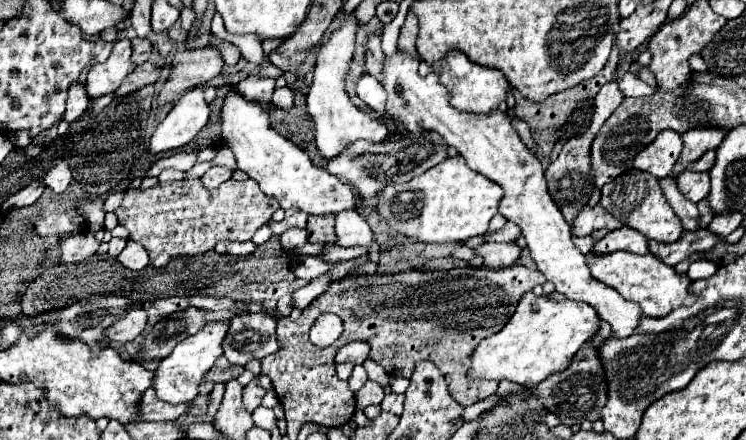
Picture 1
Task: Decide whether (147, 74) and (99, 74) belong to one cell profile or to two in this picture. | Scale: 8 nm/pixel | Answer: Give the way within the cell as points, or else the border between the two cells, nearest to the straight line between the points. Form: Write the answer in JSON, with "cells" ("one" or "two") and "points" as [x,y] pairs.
{"cells":"two","points":[[113,93],[124,82],[124,79],[131,72],[133,72],[133,70],[135,70],[136,66]]}

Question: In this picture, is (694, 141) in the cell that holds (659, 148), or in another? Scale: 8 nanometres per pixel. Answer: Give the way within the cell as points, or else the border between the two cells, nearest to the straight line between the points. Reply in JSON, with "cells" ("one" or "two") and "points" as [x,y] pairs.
{"cells":"two","points":[[670,175],[683,151],[682,133]]}

